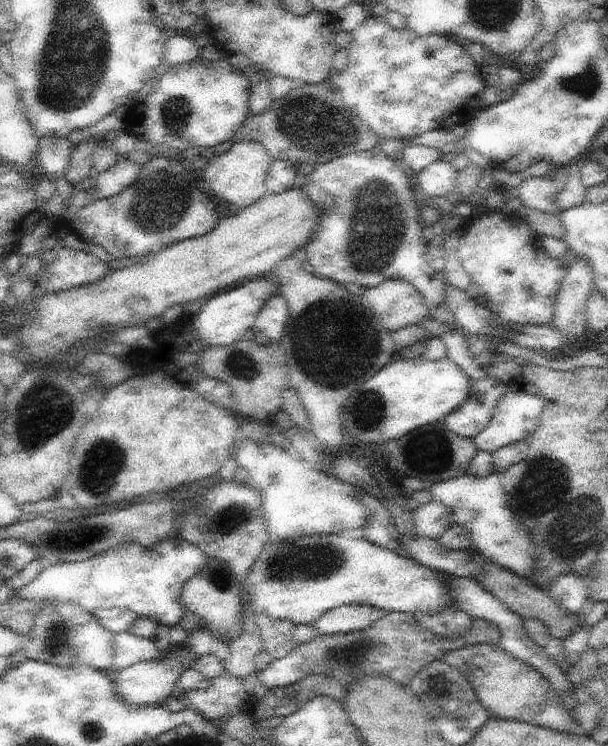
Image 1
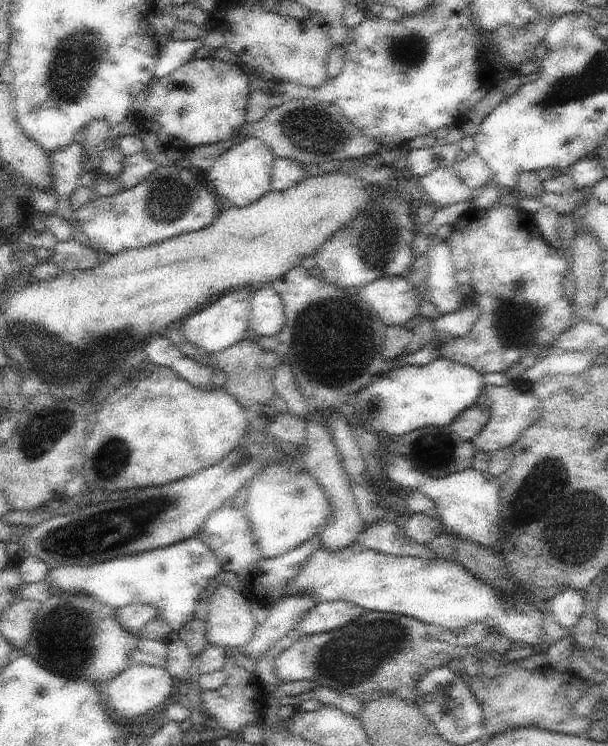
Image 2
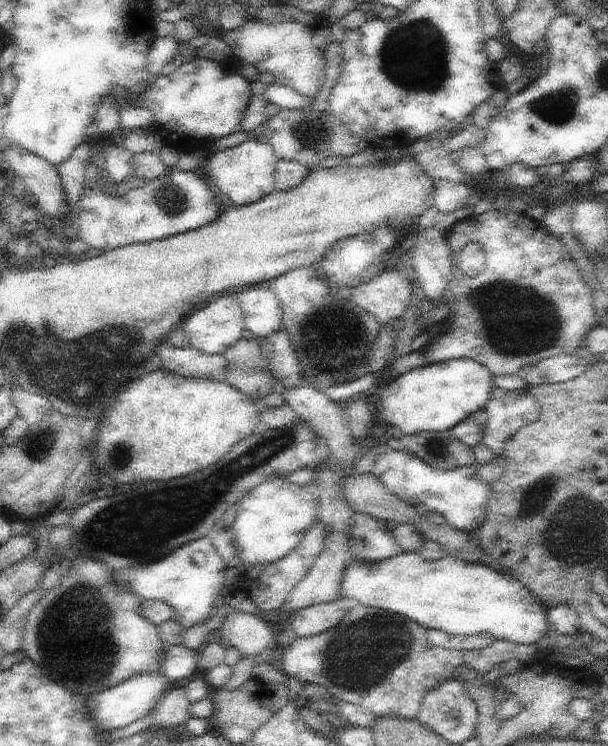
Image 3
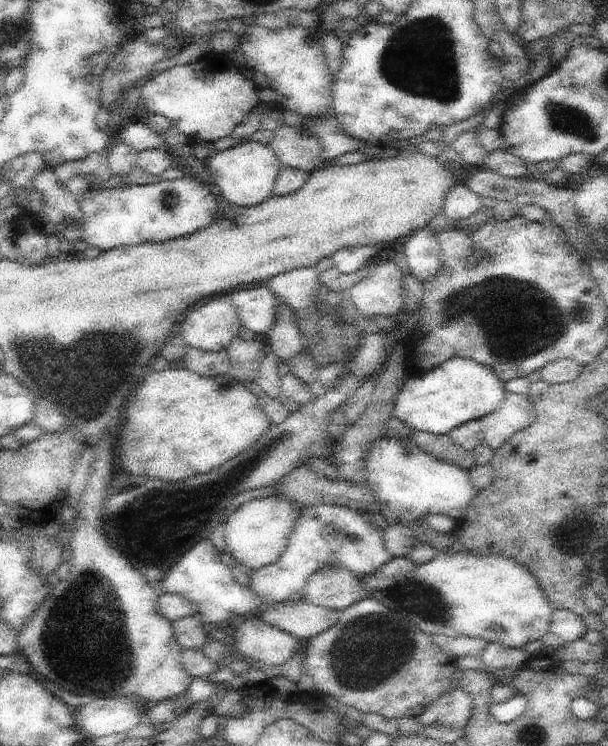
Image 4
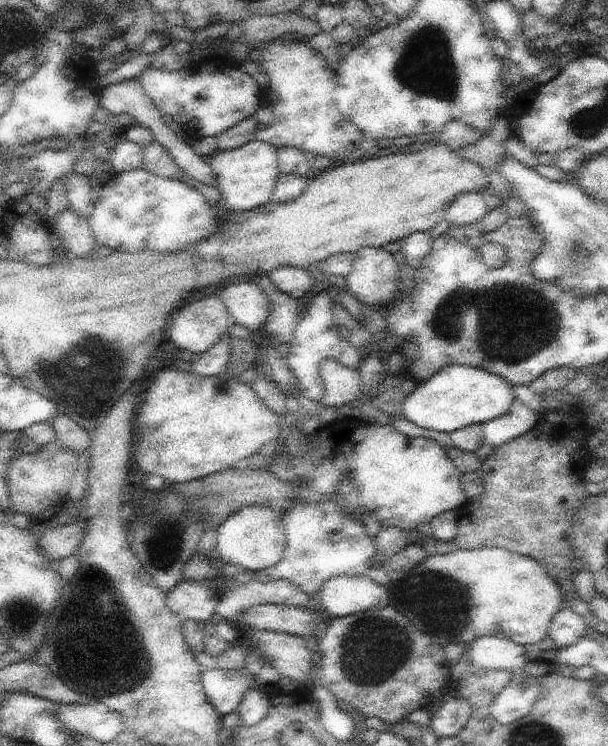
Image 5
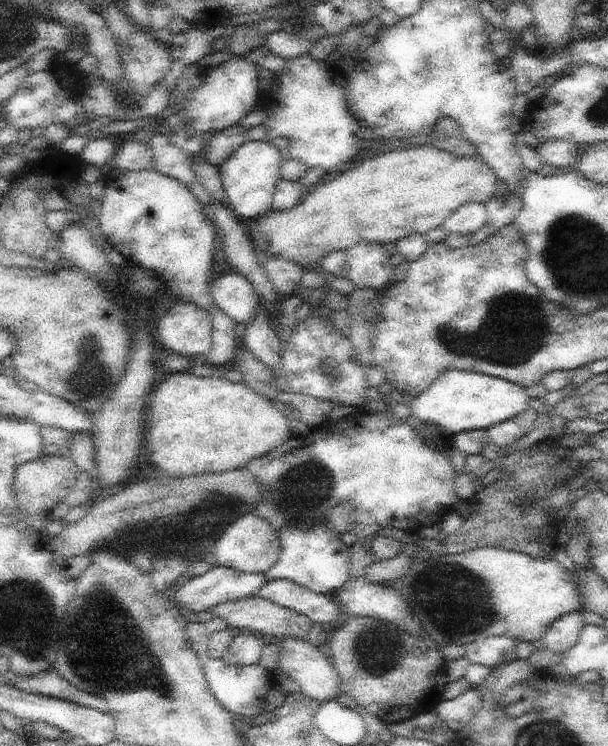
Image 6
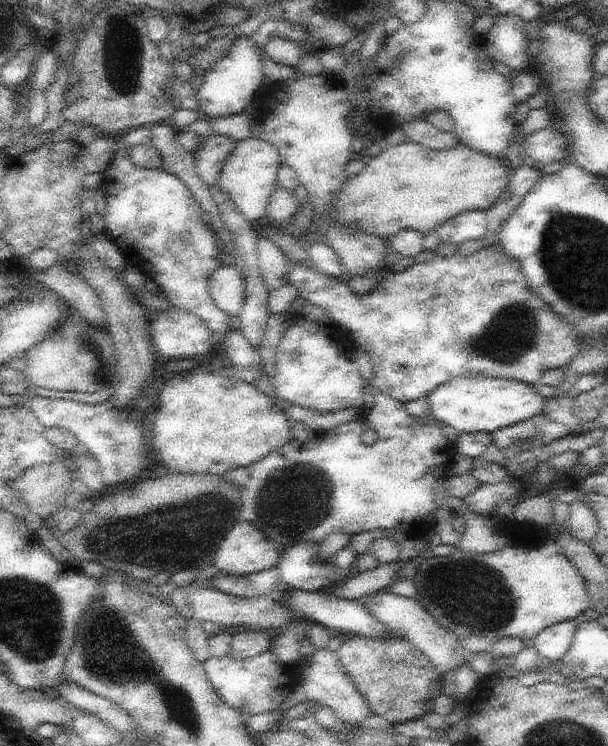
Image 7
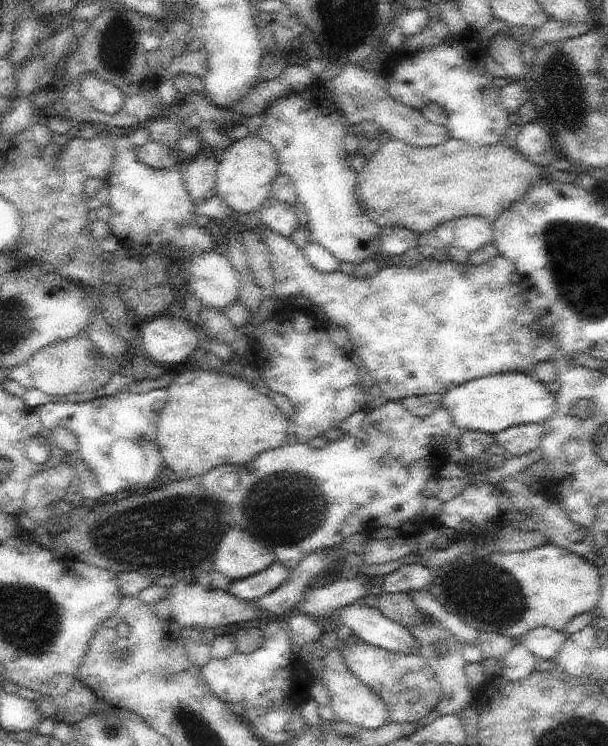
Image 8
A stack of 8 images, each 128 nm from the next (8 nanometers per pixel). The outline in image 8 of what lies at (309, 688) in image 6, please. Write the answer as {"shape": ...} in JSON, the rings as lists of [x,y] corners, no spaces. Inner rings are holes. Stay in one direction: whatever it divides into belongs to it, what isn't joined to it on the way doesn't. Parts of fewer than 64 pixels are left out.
{"shape":[[[340,647],[327,652],[322,659],[324,668],[322,668],[322,674],[320,674],[320,682],[330,692],[329,705],[332,706],[336,714],[336,720],[348,722],[364,729],[378,730],[378,728],[386,726],[390,722],[390,712],[388,712],[386,702],[350,671],[341,652]]]}

